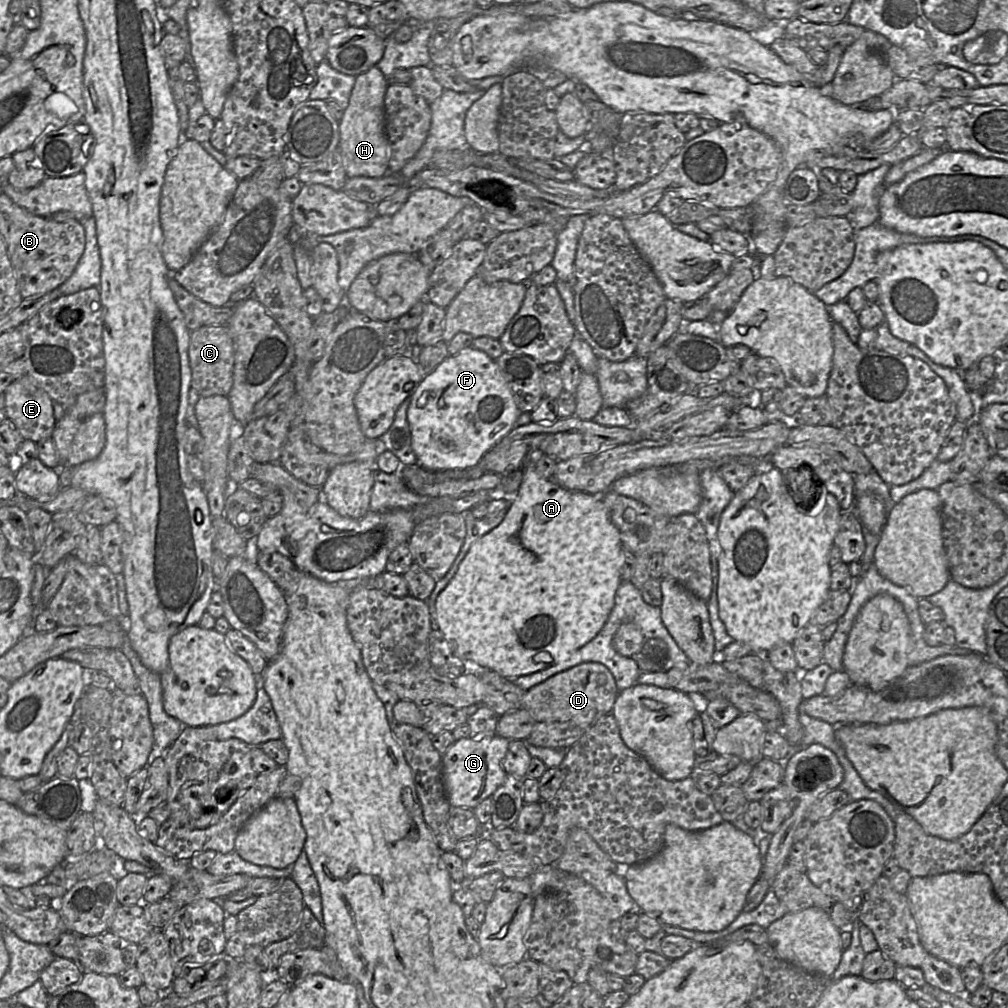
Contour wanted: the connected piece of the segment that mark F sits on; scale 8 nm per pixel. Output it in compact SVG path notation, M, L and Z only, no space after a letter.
M473 347L449 355L418 385L407 410L412 436L412 448L417 463L429 471L465 469L476 466L514 427L522 412L517 407L512 392L496 361Z

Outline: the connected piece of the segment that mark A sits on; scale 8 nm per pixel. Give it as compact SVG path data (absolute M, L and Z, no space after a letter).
M530 461L523 470L523 481L503 519L494 529L475 541L461 561L454 577L438 594L432 619L451 645L455 656L465 662L473 662L494 671L499 675L515 679L519 676L532 674L558 664L570 657L577 649L592 640L604 626L614 606L616 590L621 582L623 565L623 545L620 533L609 517L603 503L603 497L594 496L580 491L570 491L559 486L555 481L543 478L536 470L536 464Z

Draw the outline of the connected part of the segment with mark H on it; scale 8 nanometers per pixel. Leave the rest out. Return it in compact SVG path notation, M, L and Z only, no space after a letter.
M373 66L356 76L348 107L339 122L339 150L348 178L381 178L389 173L390 145L385 132L384 98L387 77Z

